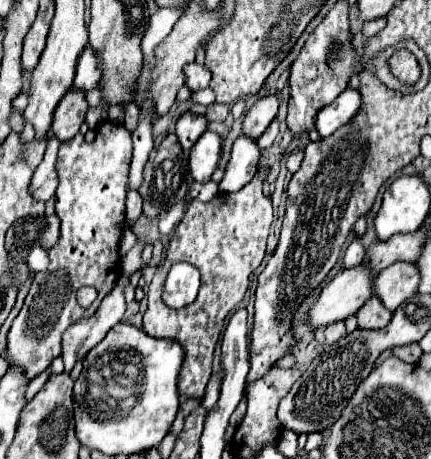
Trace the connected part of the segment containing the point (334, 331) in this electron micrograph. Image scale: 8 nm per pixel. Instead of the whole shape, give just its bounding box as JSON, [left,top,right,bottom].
[325,322,345,344]

